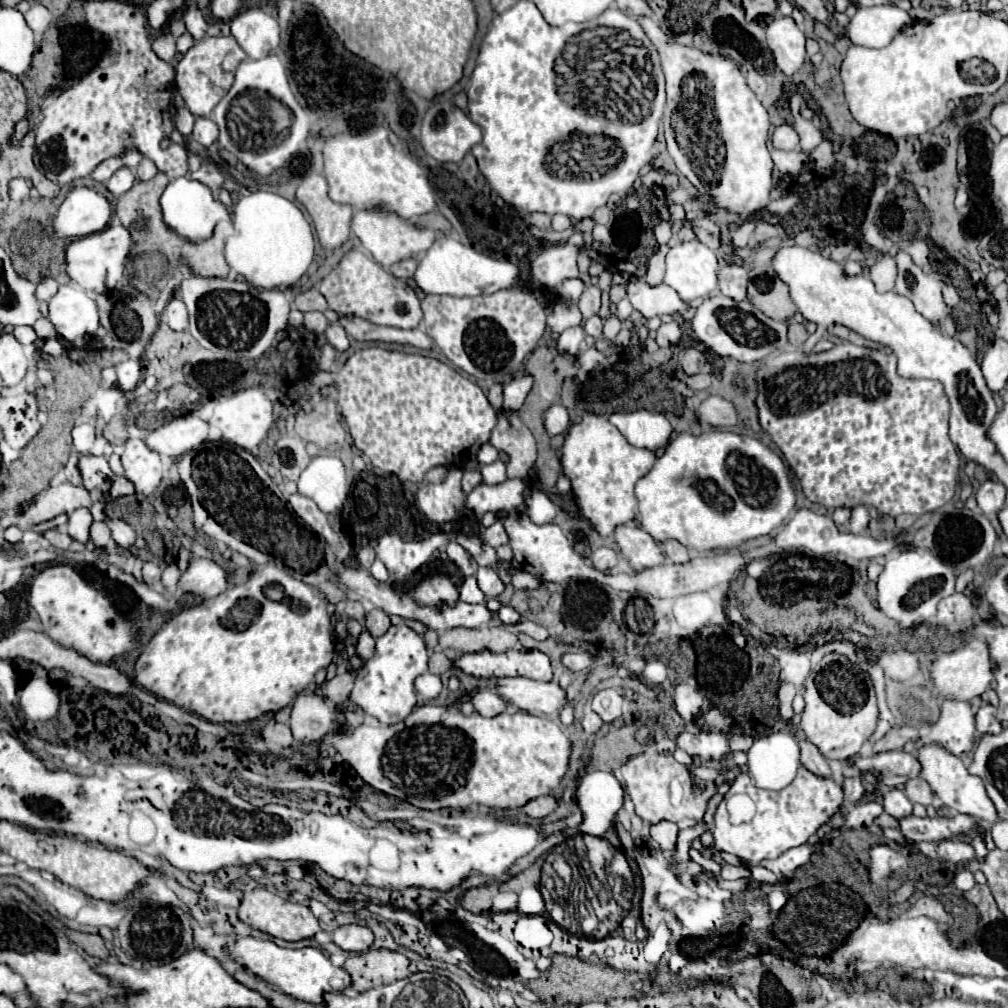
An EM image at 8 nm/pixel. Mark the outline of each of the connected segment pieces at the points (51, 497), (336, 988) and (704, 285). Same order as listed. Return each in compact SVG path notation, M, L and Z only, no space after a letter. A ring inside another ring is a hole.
M69 482L49 486L33 502L37 502L39 508L47 508L47 520L57 518L59 514L71 514L81 506L91 508L93 504L91 494L83 486L73 486Z
M247 936L247 938L237 938L233 948L223 948L223 952L229 954L233 962L239 962L245 968L249 968L255 976L277 986L283 994L317 1006L325 1004L323 1002L325 992L343 992L351 984L349 974L343 968L333 966L319 948L299 948L299 950L281 948L273 940L257 940Z
M699 240L671 246L665 258L663 282L671 286L683 302L703 298L717 288L717 256Z

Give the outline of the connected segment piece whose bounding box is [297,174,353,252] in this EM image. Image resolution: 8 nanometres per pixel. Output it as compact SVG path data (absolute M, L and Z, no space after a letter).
M309 174L303 180L297 188L297 200L313 218L317 238L327 252L349 240L353 208L347 204L337 204L329 198L327 182L321 174Z

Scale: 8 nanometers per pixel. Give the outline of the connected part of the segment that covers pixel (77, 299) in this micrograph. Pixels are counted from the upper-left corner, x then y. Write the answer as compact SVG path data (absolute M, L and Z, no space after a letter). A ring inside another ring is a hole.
M75 284L59 286L59 292L49 300L47 318L67 342L83 340L99 328L99 314L93 296Z

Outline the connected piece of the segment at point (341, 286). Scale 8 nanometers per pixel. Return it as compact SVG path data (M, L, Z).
M359 248L349 250L341 258L341 262L319 282L319 292L325 296L329 308L335 310L339 316L351 314L373 324L393 328L417 328L423 318L419 298L413 288L381 268Z

